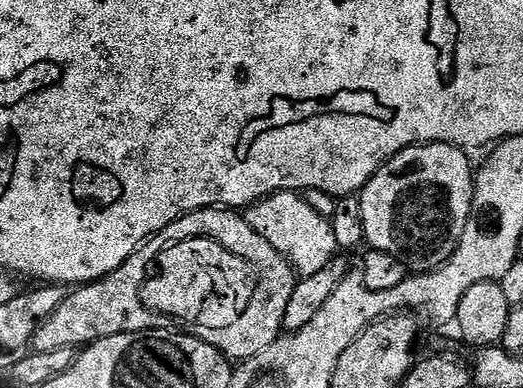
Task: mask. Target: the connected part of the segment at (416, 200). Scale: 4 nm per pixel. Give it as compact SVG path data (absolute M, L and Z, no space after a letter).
M419 143L405 147L400 154L389 159L360 192L366 243L373 250L402 260L403 267L414 273L435 271L447 263L460 245L460 237L464 237L464 225L468 225L474 200L476 175L472 167L470 171L470 159L466 155L469 154L463 148L447 143Z

